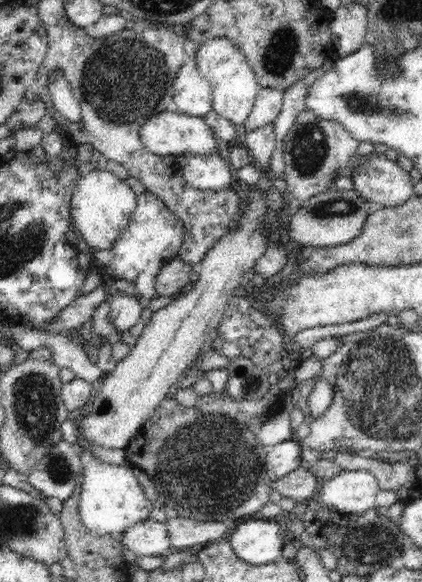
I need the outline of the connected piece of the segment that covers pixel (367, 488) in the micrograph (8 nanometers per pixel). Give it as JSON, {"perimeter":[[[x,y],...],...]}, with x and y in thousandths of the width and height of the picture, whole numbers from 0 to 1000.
{"perimeter":[[[818,811],[761,828],[756,861],[806,881],[858,881],[896,871],[893,849],[903,837],[882,813]]]}

